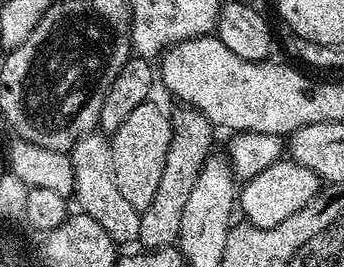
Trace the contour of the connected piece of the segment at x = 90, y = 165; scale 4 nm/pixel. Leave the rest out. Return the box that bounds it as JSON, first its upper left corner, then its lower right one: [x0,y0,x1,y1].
[70,132,141,244]

